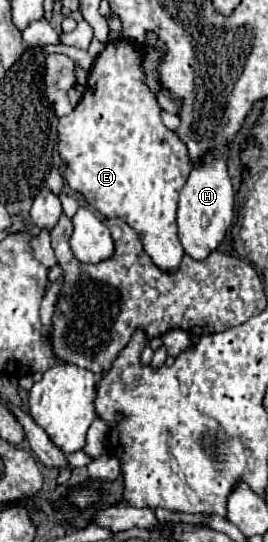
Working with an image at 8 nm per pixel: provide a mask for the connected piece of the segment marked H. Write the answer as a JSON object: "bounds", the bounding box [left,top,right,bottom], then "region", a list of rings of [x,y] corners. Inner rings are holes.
{"bounds":[178,152,234,260],"region":[[[222,152],[208,154],[202,158],[202,166],[192,168],[186,186],[182,188],[178,202],[178,238],[182,242],[184,252],[194,260],[206,260],[210,252],[218,248],[224,240],[234,218],[234,190],[228,176],[226,162]]]}

